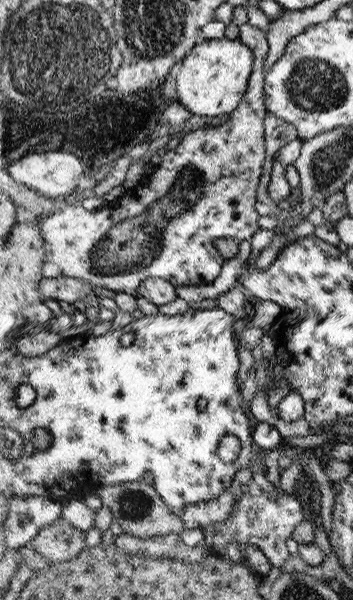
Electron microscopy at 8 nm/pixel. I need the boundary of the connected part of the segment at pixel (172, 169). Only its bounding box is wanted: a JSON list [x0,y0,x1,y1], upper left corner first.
[41,22,269,297]

